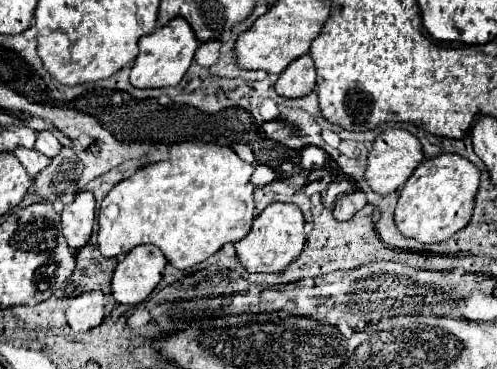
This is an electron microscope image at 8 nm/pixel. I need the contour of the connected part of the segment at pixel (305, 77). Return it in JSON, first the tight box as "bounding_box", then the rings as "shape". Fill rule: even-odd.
{"bounding_box":[275,54,315,98],"shape":[[[309,54],[293,60],[277,78],[275,90],[285,98],[301,98],[307,96],[315,88],[315,66]]]}

